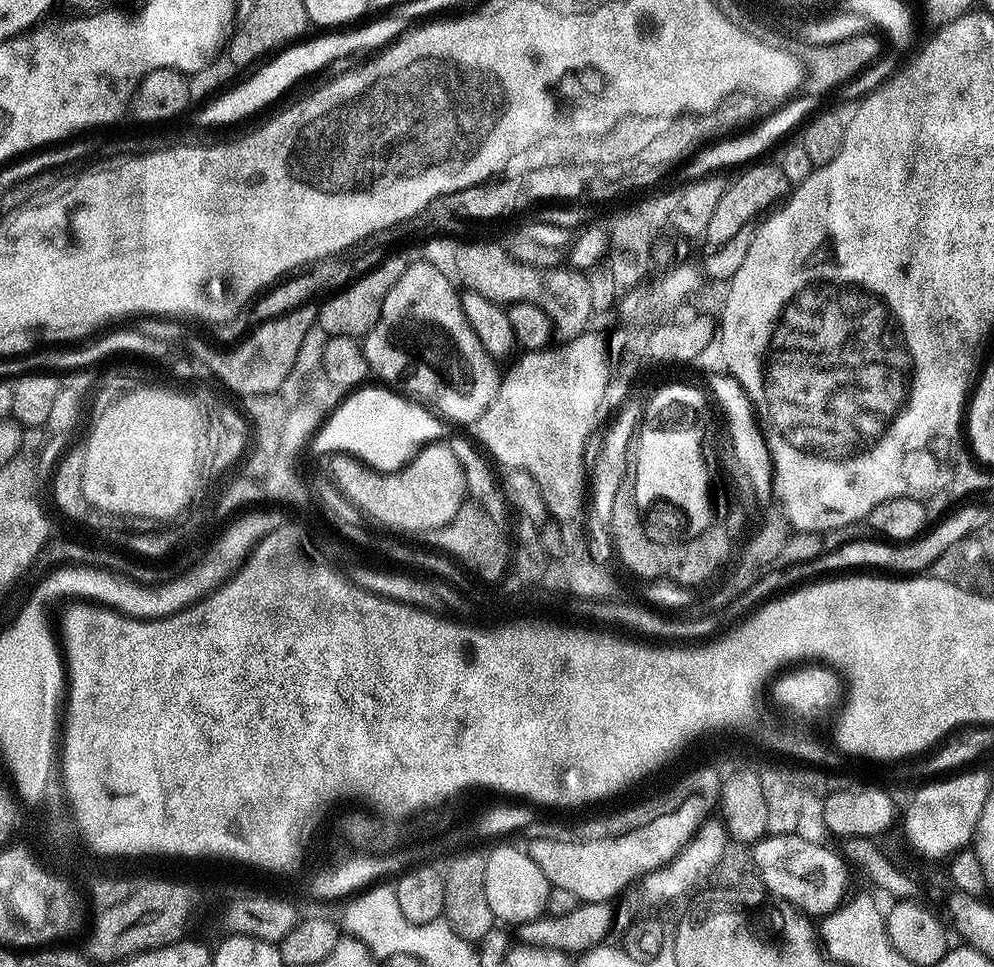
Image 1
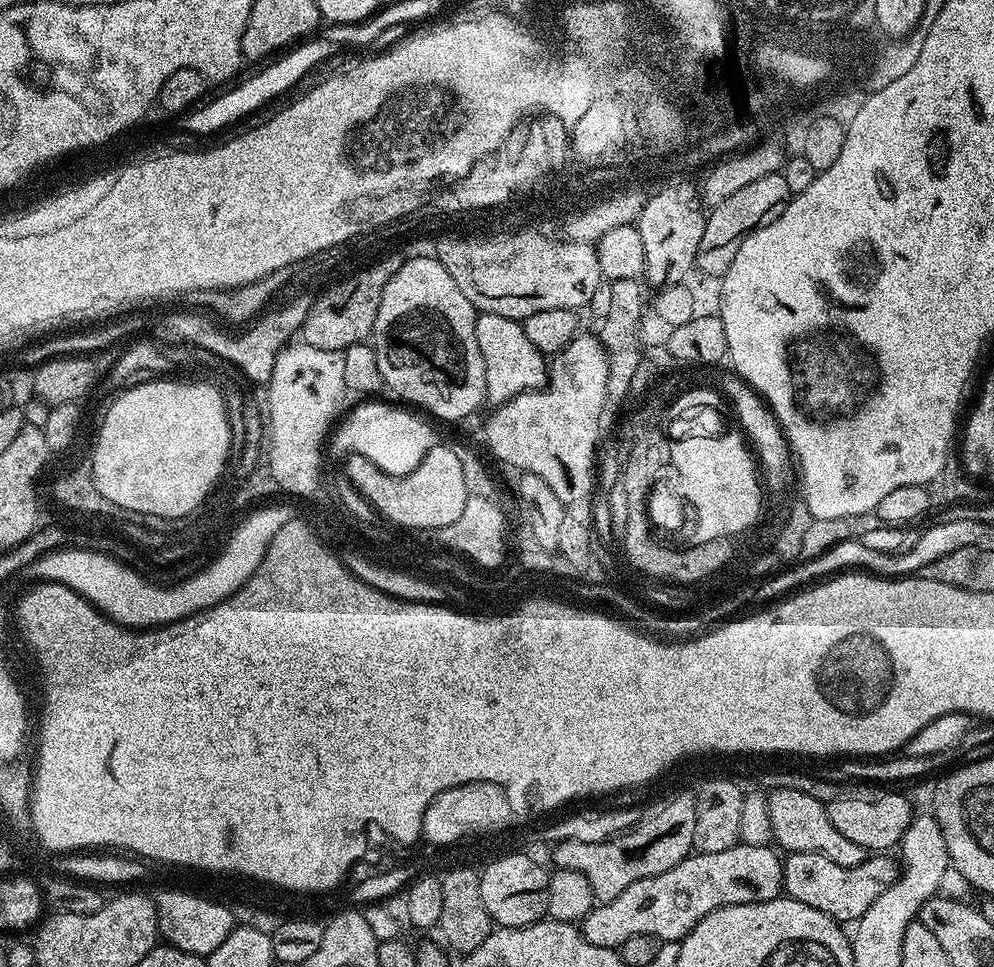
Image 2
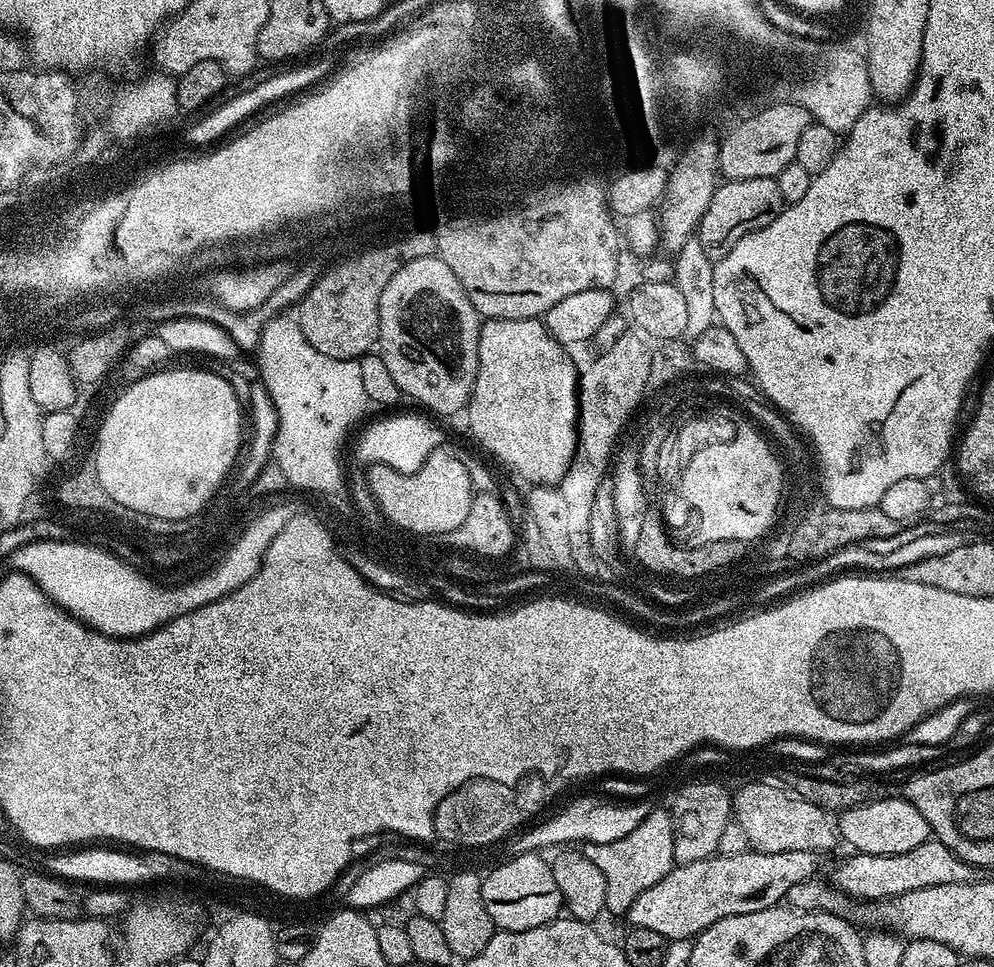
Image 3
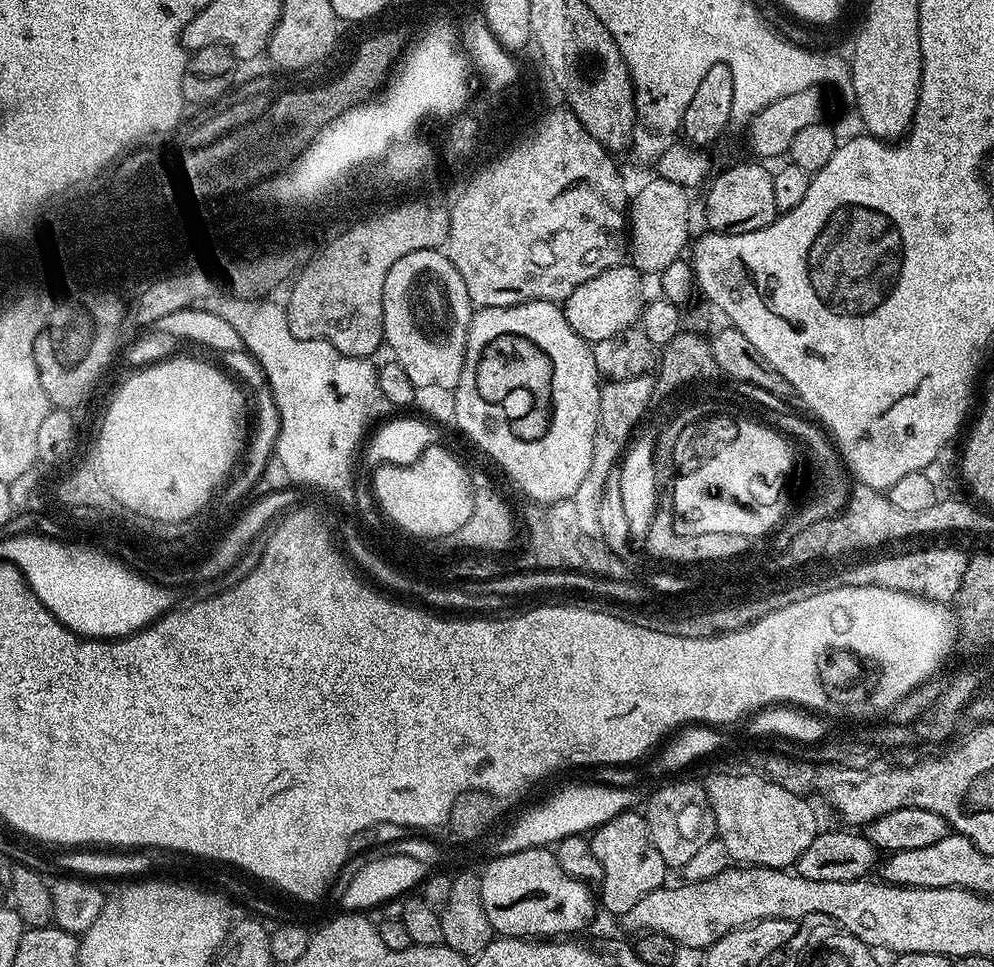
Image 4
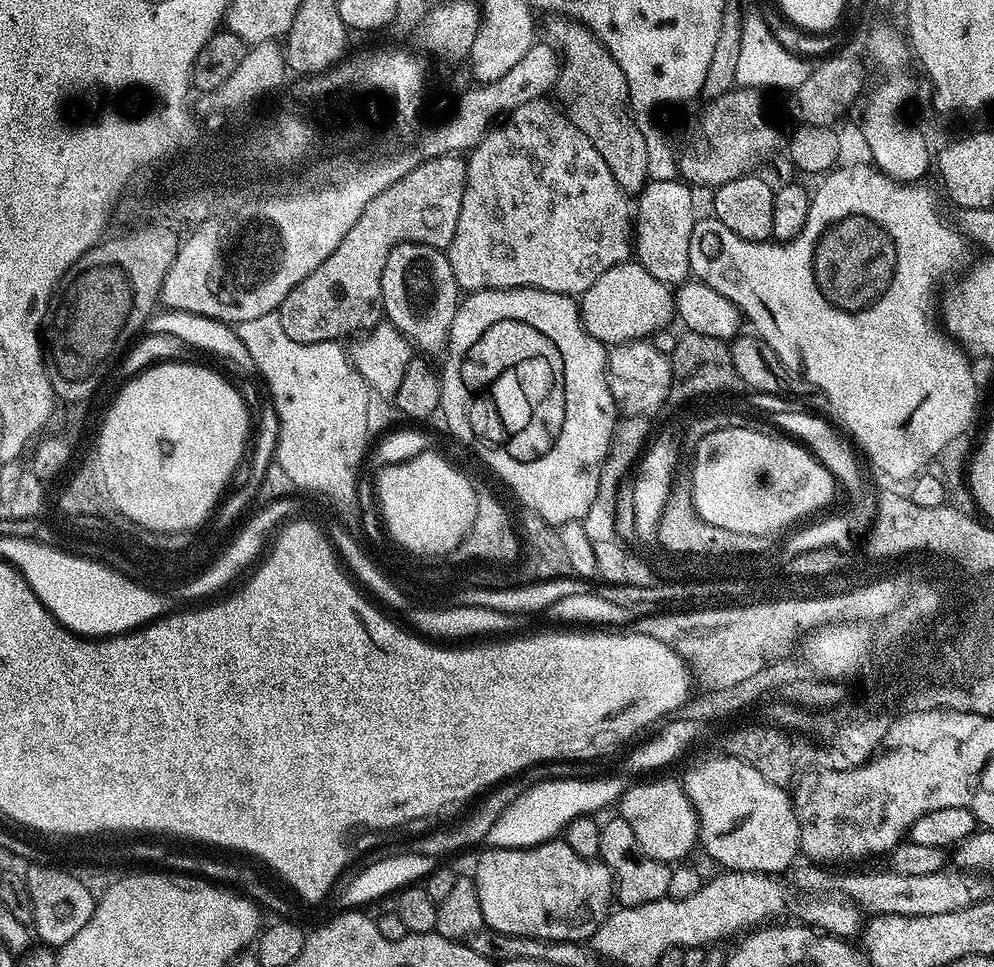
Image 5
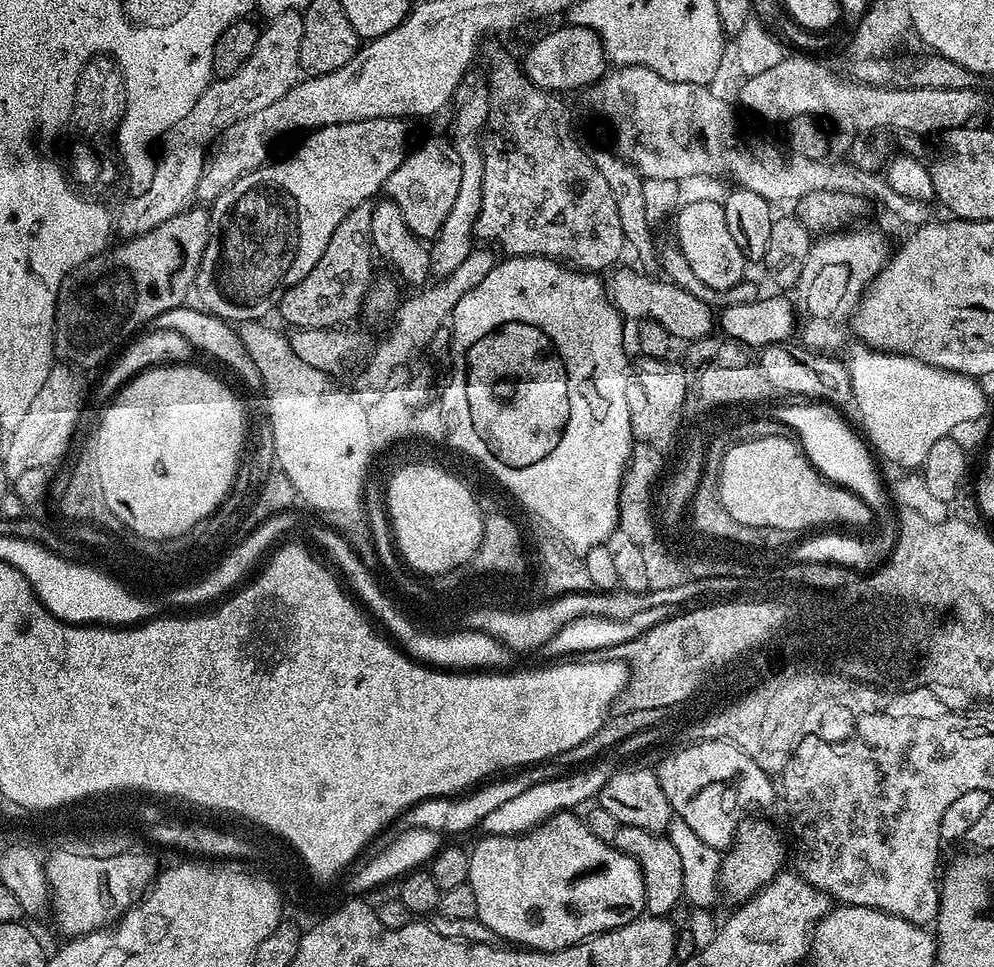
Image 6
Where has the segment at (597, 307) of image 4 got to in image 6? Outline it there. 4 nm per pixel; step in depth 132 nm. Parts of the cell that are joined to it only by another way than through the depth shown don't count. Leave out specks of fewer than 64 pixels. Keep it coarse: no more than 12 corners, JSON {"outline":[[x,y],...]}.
{"outline":[[620,266],[606,287],[625,321],[673,341],[713,335],[713,305]]}

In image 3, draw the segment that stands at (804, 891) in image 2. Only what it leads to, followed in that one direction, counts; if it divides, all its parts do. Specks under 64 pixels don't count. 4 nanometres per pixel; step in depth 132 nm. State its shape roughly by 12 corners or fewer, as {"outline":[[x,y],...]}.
{"outline":[[935,838],[906,854],[852,854],[833,888],[856,902],[966,884],[974,869]]}

